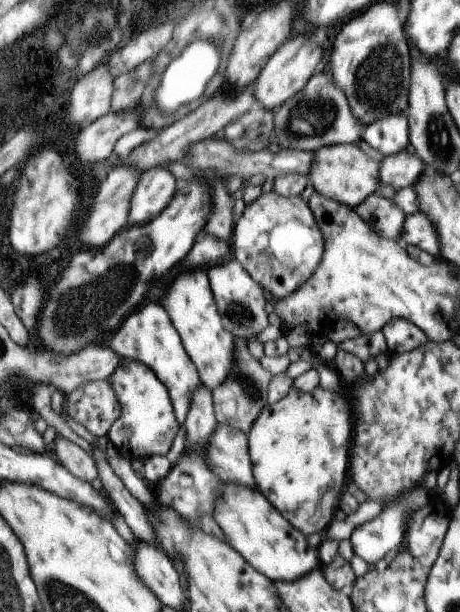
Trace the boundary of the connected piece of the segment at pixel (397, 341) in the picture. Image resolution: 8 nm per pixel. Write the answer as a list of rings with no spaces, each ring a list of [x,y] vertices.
[[[403,318],[390,319],[380,330],[387,344],[387,352],[401,353],[424,346],[427,338],[421,330]]]

